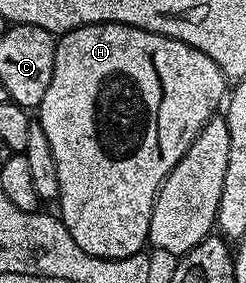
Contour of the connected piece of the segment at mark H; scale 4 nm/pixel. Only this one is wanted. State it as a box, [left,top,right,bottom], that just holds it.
[39,23,227,260]

